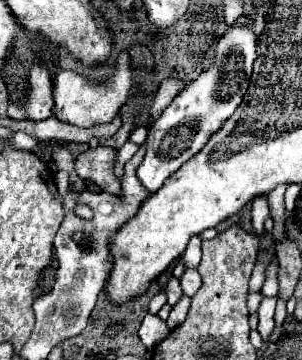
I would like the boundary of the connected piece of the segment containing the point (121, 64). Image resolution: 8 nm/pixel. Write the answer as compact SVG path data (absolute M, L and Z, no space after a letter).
M127 50L119 52L117 62L115 62L115 72L111 80L107 82L91 82L91 80L85 80L85 76L77 72L67 72L67 70L59 72L53 80L55 116L75 126L93 126L101 122L111 122L121 112L121 108L125 106L131 94L131 74L133 74L133 66L131 66L131 56Z

